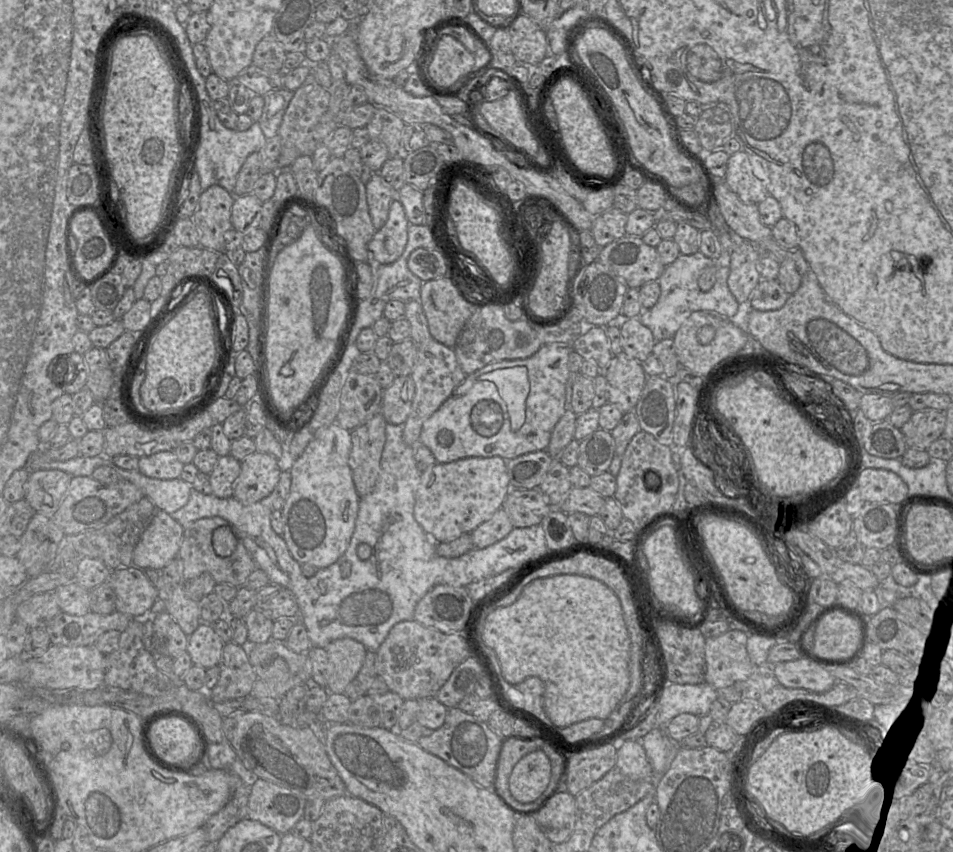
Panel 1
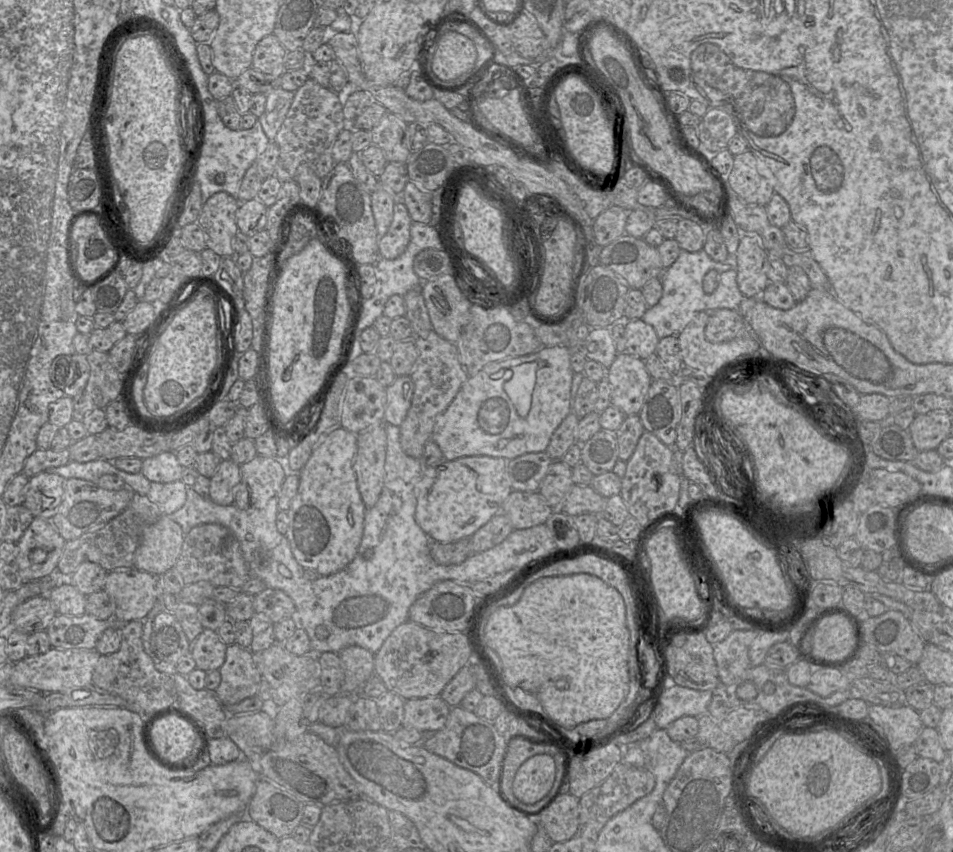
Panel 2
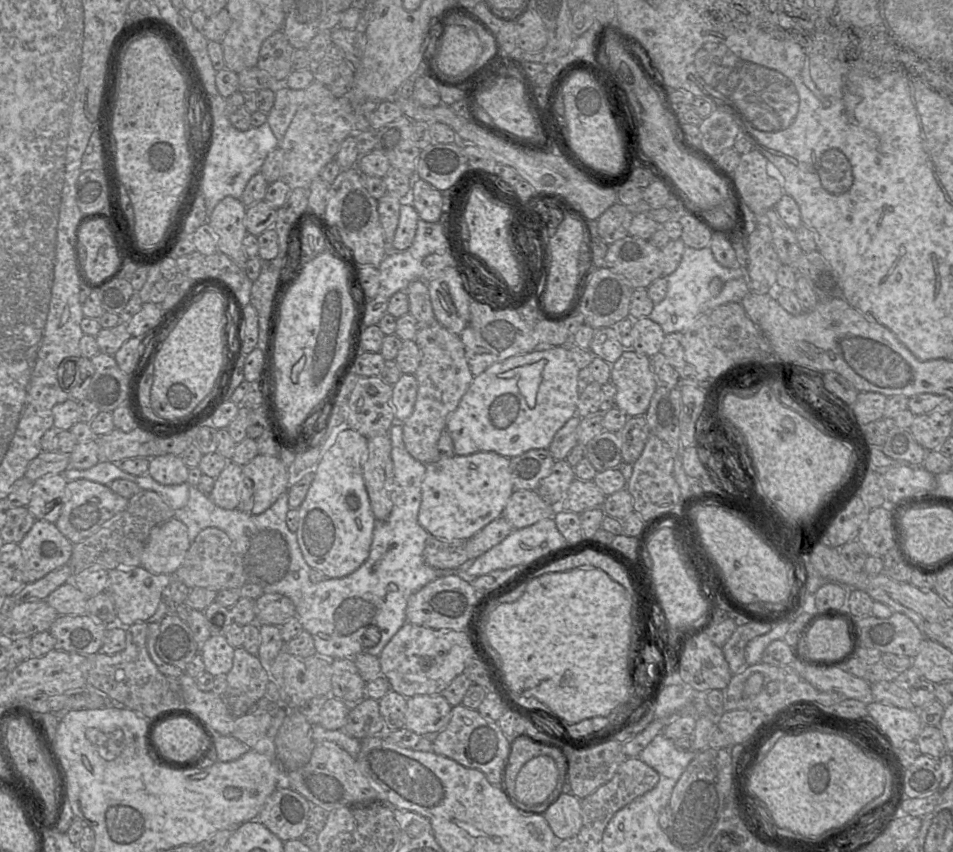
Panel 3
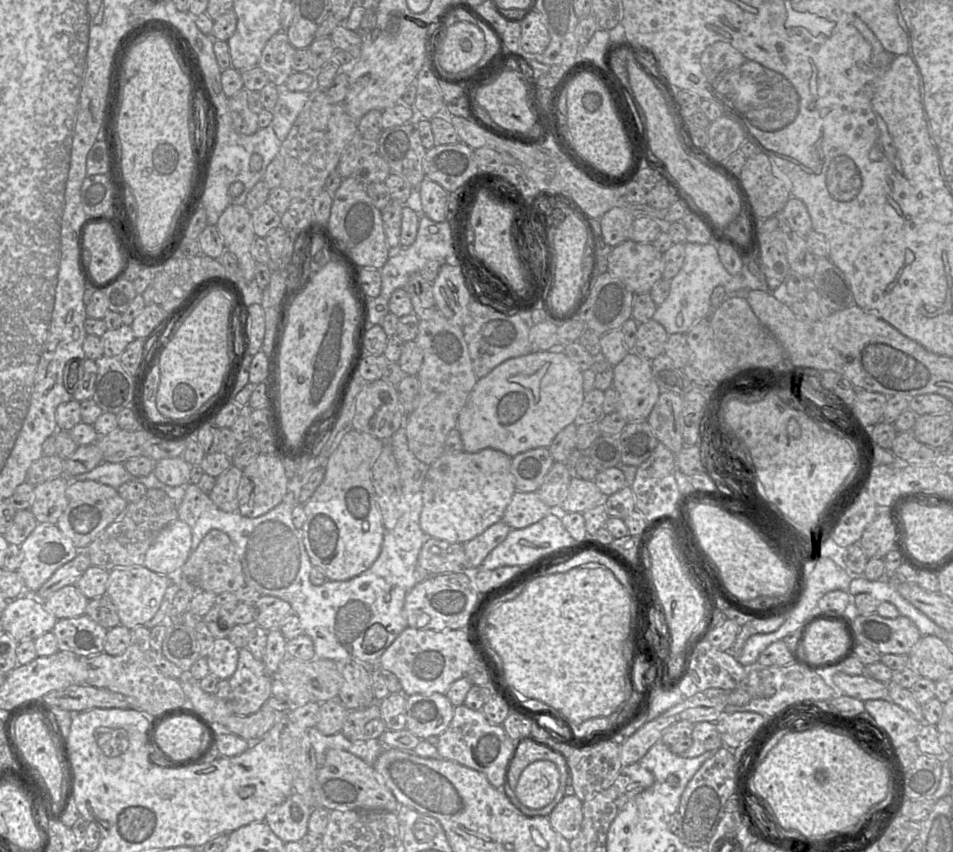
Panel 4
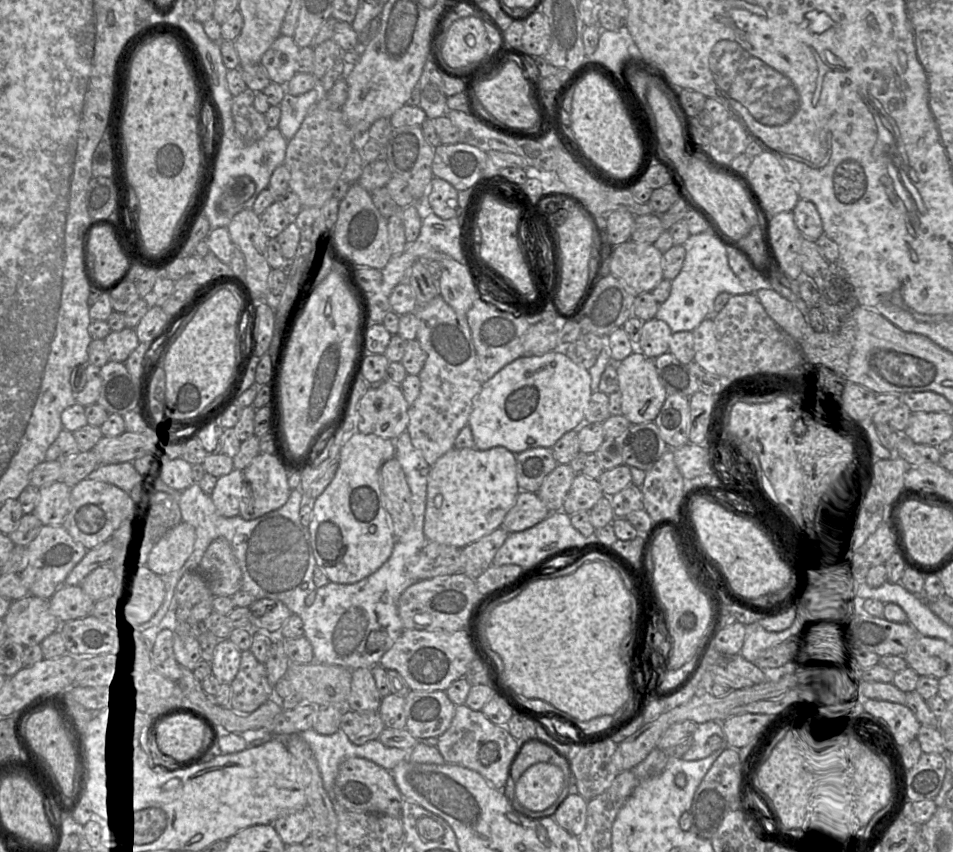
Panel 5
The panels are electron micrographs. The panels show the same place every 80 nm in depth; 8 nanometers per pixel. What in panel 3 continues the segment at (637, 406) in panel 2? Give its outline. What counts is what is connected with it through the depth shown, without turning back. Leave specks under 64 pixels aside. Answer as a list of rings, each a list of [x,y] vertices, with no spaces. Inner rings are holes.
[[[625,349],[611,364],[610,382],[616,388],[614,406],[628,417],[645,415],[658,387],[651,371],[650,357]]]

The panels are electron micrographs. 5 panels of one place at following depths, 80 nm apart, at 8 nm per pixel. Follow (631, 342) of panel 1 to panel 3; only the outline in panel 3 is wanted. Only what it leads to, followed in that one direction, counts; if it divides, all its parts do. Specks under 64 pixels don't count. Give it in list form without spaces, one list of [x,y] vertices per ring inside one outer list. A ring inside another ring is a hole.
[[[649,318],[634,320],[631,349],[639,354],[652,357],[660,352],[664,336],[660,325]]]

